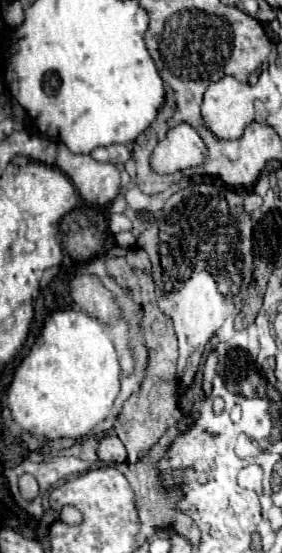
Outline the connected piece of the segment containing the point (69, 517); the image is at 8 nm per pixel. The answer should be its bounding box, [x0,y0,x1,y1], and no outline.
[59,505,83,525]

